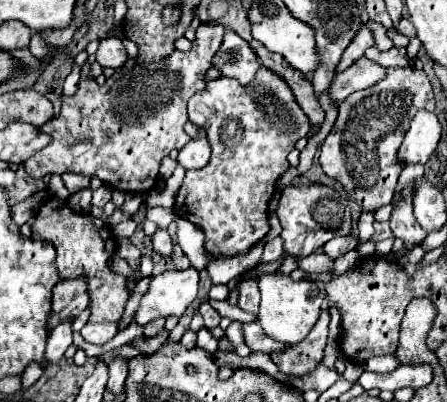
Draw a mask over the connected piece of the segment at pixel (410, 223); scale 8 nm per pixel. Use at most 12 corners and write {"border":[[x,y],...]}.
{"border":[[414,181],[394,193],[390,227],[406,245],[426,231],[414,217]]}

